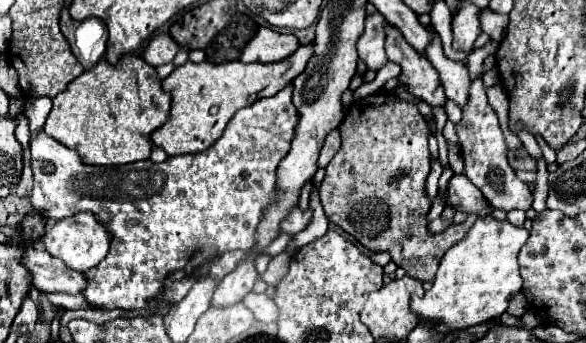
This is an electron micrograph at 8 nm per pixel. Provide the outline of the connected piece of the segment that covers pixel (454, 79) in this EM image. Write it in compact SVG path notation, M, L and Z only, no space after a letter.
M439 36L433 38L425 56L439 72L439 78L445 86L447 98L453 100L459 108L463 108L467 104L467 94L469 94L469 86L471 86L471 78L469 78L469 72L465 70L465 66L461 62L453 62L453 60L445 58Z

